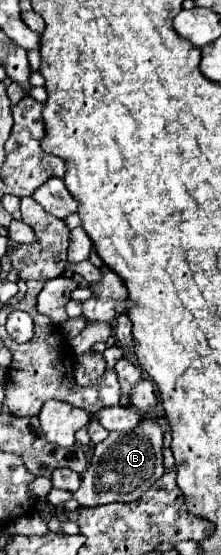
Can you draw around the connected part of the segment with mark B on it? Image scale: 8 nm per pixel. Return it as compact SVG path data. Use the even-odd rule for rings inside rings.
M151 415L143 417L141 425L129 433L109 433L109 437L105 441L97 443L93 459L91 459L87 471L83 473L83 483L73 493L73 499L77 499L81 507L99 507L99 505L115 503L115 501L129 503L129 501L141 499L143 493L163 475L163 453L161 453L161 449L163 449L163 429L151 421Z

